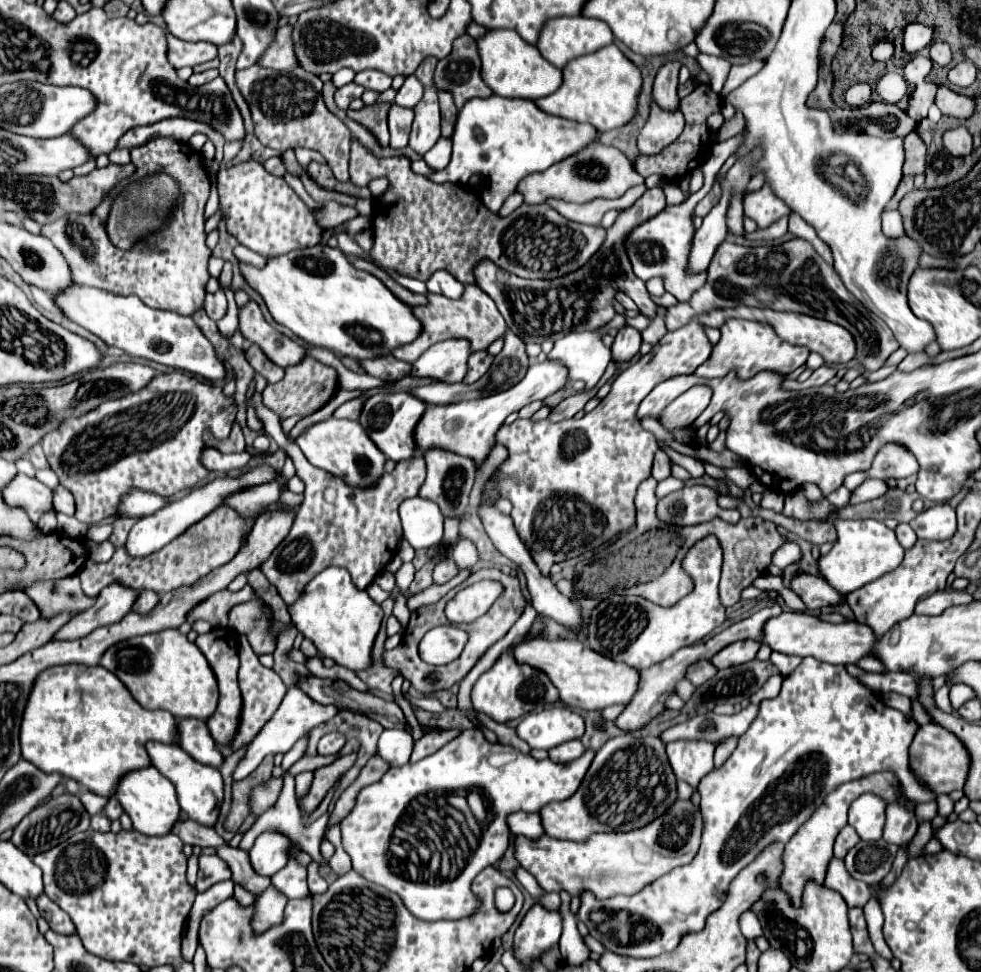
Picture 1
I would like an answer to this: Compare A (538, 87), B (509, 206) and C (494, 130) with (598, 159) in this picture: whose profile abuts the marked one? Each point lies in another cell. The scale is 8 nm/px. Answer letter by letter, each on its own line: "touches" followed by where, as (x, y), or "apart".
A: apart
B: touches (521, 196)
C: touches (553, 164)

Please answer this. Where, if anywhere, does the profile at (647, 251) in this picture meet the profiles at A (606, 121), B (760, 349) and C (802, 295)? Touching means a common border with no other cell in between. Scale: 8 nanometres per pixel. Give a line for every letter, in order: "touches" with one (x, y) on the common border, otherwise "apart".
A: apart
B: apart
C: touches (696, 290)

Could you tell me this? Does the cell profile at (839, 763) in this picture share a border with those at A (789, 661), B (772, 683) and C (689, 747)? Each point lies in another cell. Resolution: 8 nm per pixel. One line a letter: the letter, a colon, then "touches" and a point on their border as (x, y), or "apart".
A: touches (794, 669)
B: touches (776, 695)
C: touches (704, 777)

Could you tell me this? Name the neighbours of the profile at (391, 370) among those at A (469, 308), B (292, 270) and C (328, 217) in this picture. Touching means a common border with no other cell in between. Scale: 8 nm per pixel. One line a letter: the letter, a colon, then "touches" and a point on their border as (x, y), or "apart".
A: touches (400, 360)
B: touches (374, 357)
C: apart

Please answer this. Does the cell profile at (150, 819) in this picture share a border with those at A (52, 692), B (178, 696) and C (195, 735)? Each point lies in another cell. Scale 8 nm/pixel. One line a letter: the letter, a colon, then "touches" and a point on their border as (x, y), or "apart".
A: touches (125, 774)
B: apart
C: apart

